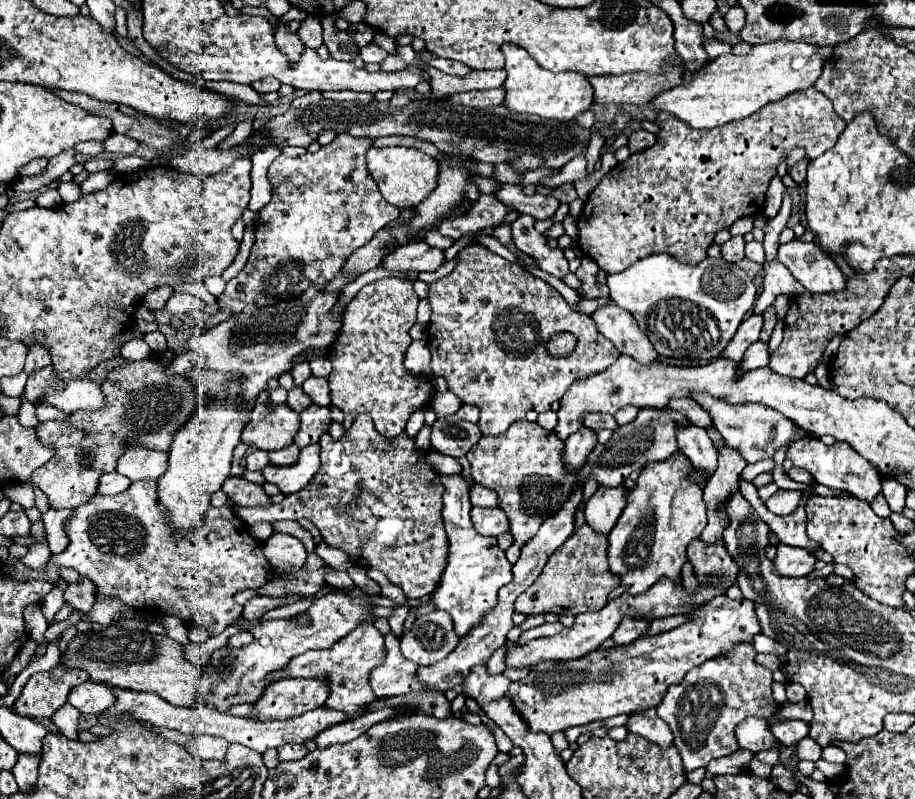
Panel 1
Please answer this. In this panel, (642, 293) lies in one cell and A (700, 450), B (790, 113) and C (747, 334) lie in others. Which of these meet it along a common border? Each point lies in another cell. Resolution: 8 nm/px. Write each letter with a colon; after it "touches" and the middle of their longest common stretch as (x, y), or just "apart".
A: apart
B: touches (660, 253)
C: touches (735, 333)

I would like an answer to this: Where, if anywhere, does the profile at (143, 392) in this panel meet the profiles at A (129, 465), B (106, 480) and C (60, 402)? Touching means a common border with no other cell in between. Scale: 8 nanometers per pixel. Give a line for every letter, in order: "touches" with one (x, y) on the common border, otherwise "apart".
A: touches (139, 445)
B: touches (99, 478)
C: touches (91, 408)

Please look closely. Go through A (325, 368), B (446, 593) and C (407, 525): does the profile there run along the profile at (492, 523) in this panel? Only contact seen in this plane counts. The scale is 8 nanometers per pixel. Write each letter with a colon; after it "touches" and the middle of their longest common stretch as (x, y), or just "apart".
A: apart
B: touches (476, 529)
C: apart

